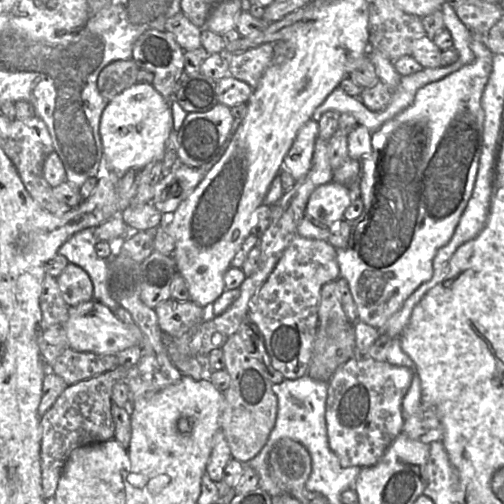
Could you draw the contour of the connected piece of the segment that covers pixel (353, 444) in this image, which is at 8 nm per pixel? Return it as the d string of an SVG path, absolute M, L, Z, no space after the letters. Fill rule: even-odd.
M355 355L330 379L325 413L328 443L343 467L366 468L380 461L402 431L402 401L414 373L405 366Z

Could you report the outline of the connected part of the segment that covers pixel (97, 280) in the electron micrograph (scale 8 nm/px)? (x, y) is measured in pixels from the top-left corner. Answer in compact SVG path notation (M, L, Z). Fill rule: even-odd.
M85 229L72 235L58 250L70 263L84 269L93 282L93 299L106 305L115 313L119 304L109 291L110 268L106 259L100 258L95 251L92 229Z

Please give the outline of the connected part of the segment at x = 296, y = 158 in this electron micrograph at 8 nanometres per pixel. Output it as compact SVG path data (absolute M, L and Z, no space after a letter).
M308 120L298 134L283 160L283 166L298 181L303 178L312 166L315 142L319 136L319 122Z

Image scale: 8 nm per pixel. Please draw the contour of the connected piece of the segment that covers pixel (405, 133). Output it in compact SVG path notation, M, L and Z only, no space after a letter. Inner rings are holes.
M473 34L470 47L474 53L474 60L458 71L444 77L441 80L430 83L419 89L412 105L397 114L394 118L385 122L378 130L372 133L371 151L360 160L360 199L363 202L363 211L360 216L351 223L351 236L345 248L337 249L337 261L340 277L349 285L356 304L358 321L371 327L380 328L386 324L389 318L396 313L405 300L424 282L433 275L433 259L437 251L447 244L459 223L461 215L472 195L479 159L483 143L484 111L482 108L482 94L492 72L493 53L486 45L486 39Z

